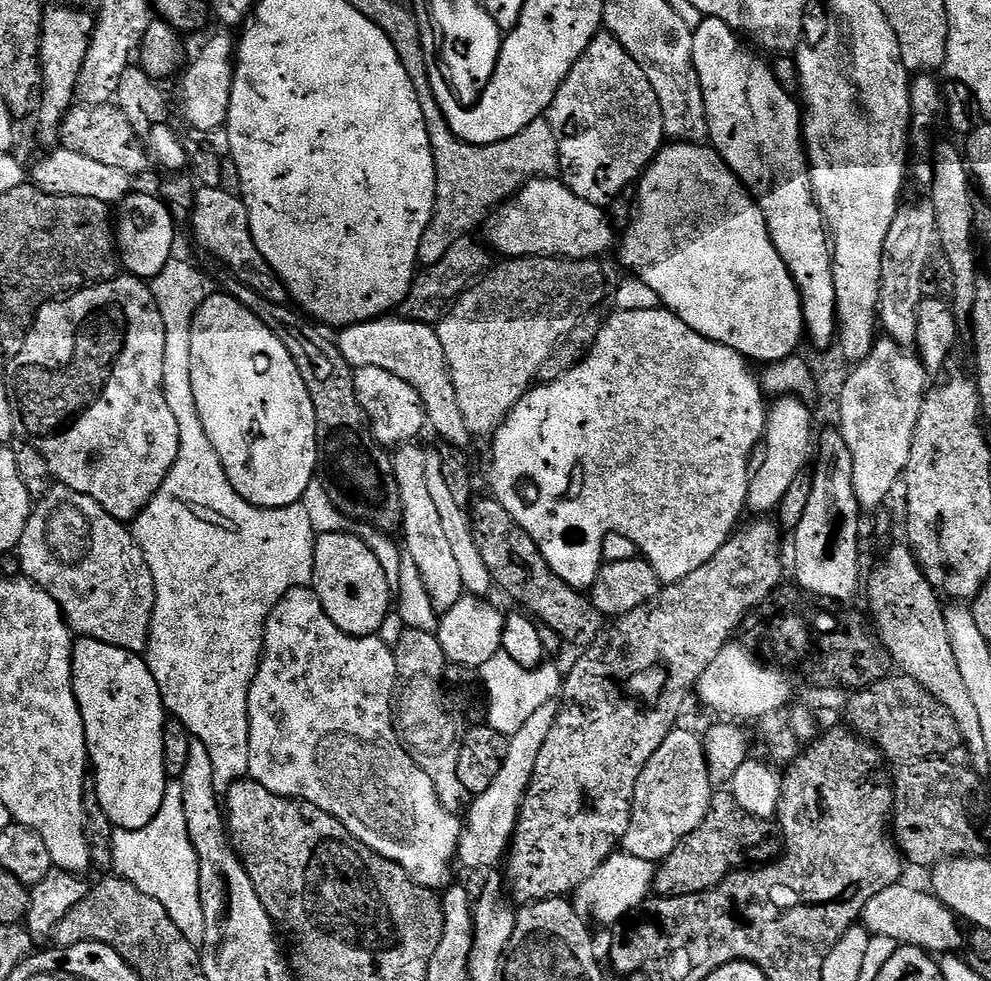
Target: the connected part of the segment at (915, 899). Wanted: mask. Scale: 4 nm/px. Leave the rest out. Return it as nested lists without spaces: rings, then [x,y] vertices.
[[[907,882],[891,884],[886,890],[876,891],[874,898],[866,902],[862,924],[871,935],[885,935],[900,946],[923,948],[929,954],[956,952],[965,947],[966,936],[960,933],[956,913],[952,912],[931,891],[919,892]]]

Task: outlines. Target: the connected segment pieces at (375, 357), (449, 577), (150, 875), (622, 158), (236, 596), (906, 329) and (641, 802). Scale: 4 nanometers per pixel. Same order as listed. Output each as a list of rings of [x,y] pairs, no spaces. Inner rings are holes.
[[[392,318],[367,320],[339,329],[335,342],[340,357],[354,370],[386,370],[386,374],[394,374],[394,378],[402,378],[402,382],[414,386],[430,428],[445,440],[445,445],[455,446],[460,450],[467,449],[470,433],[466,426],[466,418],[462,418],[462,410],[458,410],[458,398],[454,394],[454,386],[448,373],[448,363],[442,350],[439,331],[431,323],[423,320],[388,319]]]
[[[409,442],[397,447],[394,452],[392,472],[399,486],[400,505],[403,506],[403,522],[405,549],[408,549],[416,560],[421,580],[438,612],[452,607],[464,594],[464,586],[449,541],[445,537],[438,511],[426,485],[425,464],[427,451],[421,449],[419,443]]]
[[[176,782],[169,783],[162,810],[150,822],[150,826],[142,830],[122,828],[111,834],[115,875],[138,886],[142,894],[150,894],[150,898],[162,902],[174,926],[182,930],[190,943],[199,945],[204,939],[206,927],[204,902],[199,890],[199,858],[191,838],[188,837],[181,785]]]
[[[601,31],[568,72],[550,105],[550,123],[560,146],[560,172],[568,189],[591,204],[608,206],[623,188],[639,181],[665,143],[664,119],[656,91],[650,86],[642,66],[616,41],[611,32]]]
[[[172,262],[169,263],[166,271],[152,277],[150,287],[152,296],[156,299],[156,305],[164,313],[164,397],[174,414],[174,418],[178,422],[180,449],[178,450],[178,458],[172,463],[171,470],[160,481],[159,488],[148,497],[144,507],[140,509],[130,528],[132,535],[136,537],[136,545],[142,550],[144,560],[148,564],[148,569],[152,572],[152,580],[155,583],[155,606],[152,609],[152,622],[149,628],[146,659],[148,669],[151,670],[154,674],[155,681],[158,682],[159,693],[162,694],[165,709],[175,719],[183,722],[189,735],[195,741],[203,743],[206,746],[212,760],[213,772],[215,772],[217,791],[224,792],[227,791],[229,785],[234,781],[243,779],[248,773],[249,688],[252,685],[253,678],[257,674],[257,666],[260,665],[260,658],[263,656],[264,625],[268,621],[268,616],[274,606],[286,593],[292,588],[302,588],[311,585],[318,532],[313,528],[310,515],[307,514],[303,503],[291,504],[289,508],[255,508],[248,500],[241,498],[234,490],[232,483],[229,482],[226,473],[224,473],[224,467],[214,450],[214,446],[210,442],[210,438],[206,438],[206,430],[196,414],[196,403],[194,402],[194,394],[190,386],[190,338],[192,337],[192,321],[196,319],[196,311],[200,309],[206,295],[203,274],[195,272],[188,264],[176,265],[176,262]]]
[[[924,198],[917,204],[901,203],[896,209],[894,222],[890,222],[890,230],[884,239],[884,253],[882,254],[882,278],[880,280],[880,306],[878,320],[886,331],[887,339],[900,344],[904,349],[911,349],[916,344],[918,334],[918,318],[916,313],[920,311],[922,293],[920,283],[924,280],[924,271],[928,268],[928,259],[932,256],[932,247],[937,247],[937,233],[935,222],[935,210],[931,199]]]
[[[673,730],[666,742],[662,742],[662,746],[658,746],[656,753],[649,758],[648,765],[643,768],[640,780],[636,783],[633,814],[627,832],[621,840],[621,847],[628,855],[653,864],[663,862],[679,844],[685,843],[691,837],[688,835],[697,833],[712,808],[714,787],[707,770],[704,741],[692,732],[680,731]]]

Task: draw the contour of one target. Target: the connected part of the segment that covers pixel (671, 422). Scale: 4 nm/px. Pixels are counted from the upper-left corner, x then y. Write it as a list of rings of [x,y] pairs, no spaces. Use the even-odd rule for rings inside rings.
[[[661,306],[661,307],[658,307],[658,308],[655,308],[655,309],[654,309],[654,310],[630,310],[630,311],[629,311],[629,312],[618,312],[618,311],[613,311],[613,312],[612,312],[612,313],[611,313],[611,315],[612,315],[612,317],[610,317],[610,318],[609,318],[609,320],[608,320],[608,317],[607,317],[607,319],[605,319],[605,320],[604,320],[604,321],[603,321],[603,323],[601,323],[601,325],[600,325],[600,333],[599,333],[599,334],[598,334],[598,338],[597,338],[597,339],[596,339],[596,341],[595,341],[595,342],[594,342],[594,346],[593,346],[593,347],[592,347],[592,349],[591,349],[591,350],[590,350],[590,351],[588,351],[588,356],[587,356],[587,358],[585,358],[585,360],[584,360],[584,361],[582,361],[582,363],[581,363],[581,364],[579,364],[579,365],[578,365],[578,366],[574,366],[574,370],[570,370],[570,371],[569,371],[569,372],[568,372],[568,373],[566,373],[566,375],[565,375],[565,376],[563,376],[563,377],[562,377],[562,378],[558,378],[558,379],[557,379],[557,380],[555,380],[555,381],[554,381],[554,382],[550,382],[550,383],[549,383],[549,384],[546,384],[546,383],[541,383],[541,384],[540,384],[540,385],[539,385],[539,386],[536,386],[536,387],[533,387],[533,388],[532,388],[532,389],[531,389],[531,390],[529,390],[529,392],[527,392],[527,393],[526,393],[526,394],[525,394],[525,396],[523,396],[523,398],[522,398],[522,399],[520,399],[520,400],[519,400],[519,402],[518,402],[518,403],[516,403],[516,405],[515,405],[515,406],[514,406],[514,407],[513,407],[513,408],[512,408],[512,412],[511,412],[511,413],[510,413],[510,415],[509,415],[509,416],[507,416],[507,418],[505,418],[505,419],[504,419],[504,423],[503,423],[503,424],[501,424],[501,425],[500,425],[500,427],[499,427],[499,428],[497,428],[497,429],[496,429],[496,431],[495,431],[495,433],[494,433],[494,435],[493,435],[493,436],[492,436],[492,437],[491,437],[491,440],[492,440],[492,439],[493,439],[493,440],[492,440],[492,492],[491,492],[491,495],[492,495],[492,496],[493,496],[493,497],[494,497],[494,499],[496,499],[496,501],[498,501],[498,503],[499,503],[499,504],[500,504],[500,505],[502,505],[502,507],[503,507],[503,508],[504,508],[504,509],[506,509],[506,511],[508,511],[508,513],[509,513],[509,514],[510,514],[510,518],[514,518],[514,522],[515,522],[515,523],[516,523],[516,524],[517,524],[517,526],[518,526],[518,527],[520,527],[520,529],[521,529],[521,530],[523,530],[523,532],[524,532],[524,533],[525,533],[525,534],[526,534],[526,535],[528,535],[528,537],[530,537],[530,538],[531,538],[531,539],[532,539],[532,540],[534,540],[534,541],[536,541],[536,545],[537,545],[537,546],[538,546],[538,550],[539,550],[539,551],[540,551],[540,553],[541,553],[541,554],[542,554],[542,555],[544,555],[544,557],[545,557],[545,558],[546,558],[546,562],[547,562],[547,563],[548,563],[548,565],[549,565],[549,566],[550,566],[550,570],[554,570],[554,574],[558,574],[558,578],[562,578],[562,582],[566,582],[566,583],[567,583],[567,584],[568,584],[568,585],[570,585],[570,587],[572,587],[572,588],[574,588],[574,589],[577,589],[577,590],[588,590],[588,589],[591,589],[591,587],[592,587],[592,583],[594,583],[594,581],[595,581],[595,580],[596,580],[596,579],[597,579],[597,578],[598,578],[598,574],[599,574],[599,573],[600,573],[600,569],[601,569],[601,567],[602,567],[602,559],[601,559],[601,560],[600,560],[600,555],[602,555],[602,554],[603,554],[603,552],[604,552],[604,539],[606,539],[606,538],[607,538],[607,536],[608,536],[608,532],[624,532],[624,536],[625,536],[625,538],[626,538],[626,539],[628,539],[628,540],[629,540],[629,542],[630,542],[630,543],[632,543],[632,544],[633,544],[633,546],[634,546],[634,547],[636,547],[636,548],[640,548],[640,552],[639,552],[639,555],[640,555],[640,556],[641,556],[641,557],[643,557],[643,559],[645,559],[645,560],[647,560],[647,561],[648,561],[648,565],[649,565],[649,566],[651,566],[651,567],[652,567],[652,568],[653,568],[653,569],[654,569],[654,570],[655,570],[655,572],[656,572],[656,577],[658,577],[658,579],[660,579],[660,582],[661,582],[661,585],[666,585],[666,584],[673,584],[673,583],[674,583],[674,582],[678,582],[678,581],[679,581],[679,580],[681,580],[681,579],[682,579],[682,578],[686,578],[686,574],[694,574],[694,570],[698,570],[698,569],[699,569],[699,568],[701,568],[701,567],[702,567],[702,565],[704,565],[704,564],[705,564],[705,563],[706,563],[706,562],[710,562],[710,558],[714,558],[714,554],[718,554],[718,550],[719,550],[719,549],[720,549],[720,547],[721,547],[721,546],[722,546],[722,545],[723,545],[723,544],[724,544],[724,543],[725,543],[725,542],[727,542],[727,540],[729,540],[729,538],[730,538],[730,535],[731,535],[731,534],[732,534],[732,533],[735,533],[735,532],[736,532],[736,531],[737,531],[737,528],[738,528],[738,525],[739,525],[739,524],[740,524],[740,523],[741,523],[741,520],[740,520],[740,511],[741,511],[741,512],[742,512],[742,513],[743,513],[743,512],[744,512],[744,511],[745,511],[745,508],[746,508],[746,505],[747,505],[747,502],[748,502],[748,494],[747,494],[747,491],[746,491],[746,472],[745,472],[745,476],[744,476],[744,459],[746,459],[746,458],[747,458],[747,456],[748,456],[748,455],[750,455],[750,454],[751,454],[751,452],[752,452],[752,451],[754,451],[754,450],[755,450],[755,448],[756,448],[756,451],[757,451],[757,448],[758,448],[758,445],[759,445],[759,444],[760,444],[760,443],[761,443],[761,441],[763,441],[763,438],[764,438],[764,430],[765,430],[765,427],[766,427],[766,425],[767,425],[767,423],[768,423],[768,413],[769,413],[769,409],[768,409],[768,408],[767,408],[767,407],[766,407],[766,404],[765,404],[765,408],[764,408],[764,399],[766,399],[766,393],[765,393],[765,391],[764,391],[764,389],[763,389],[763,387],[762,387],[762,384],[761,384],[761,381],[760,381],[760,380],[759,380],[759,379],[758,379],[758,376],[757,376],[757,373],[756,373],[756,376],[755,376],[755,374],[754,374],[754,373],[752,373],[752,372],[751,372],[751,370],[750,370],[750,369],[748,369],[748,368],[751,368],[751,367],[750,367],[750,364],[749,364],[749,361],[747,361],[747,360],[745,360],[745,359],[744,359],[744,357],[743,357],[743,356],[739,356],[739,355],[738,355],[738,354],[737,354],[737,353],[736,353],[736,352],[735,352],[735,351],[734,351],[734,350],[730,350],[730,346],[722,346],[722,345],[721,345],[721,344],[719,344],[719,343],[718,343],[718,342],[714,342],[714,341],[713,341],[713,340],[711,340],[711,339],[710,339],[710,338],[702,338],[702,334],[698,334],[698,333],[697,333],[697,332],[695,332],[695,331],[694,331],[694,330],[690,330],[690,326],[686,326],[686,322],[682,322],[682,318],[678,318],[678,317],[677,317],[677,316],[676,316],[676,315],[674,315],[674,313],[673,313],[673,312],[669,312],[669,311],[668,311],[668,309],[667,309],[667,308],[665,308],[665,307],[663,307],[663,306]]]

